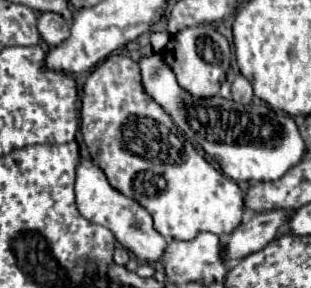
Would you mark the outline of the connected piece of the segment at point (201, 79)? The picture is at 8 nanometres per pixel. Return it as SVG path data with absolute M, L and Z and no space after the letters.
M201 24L195 28L185 28L169 38L167 46L161 52L165 64L175 72L179 86L195 98L211 98L219 94L221 80L229 68L229 42L221 36L211 24Z

